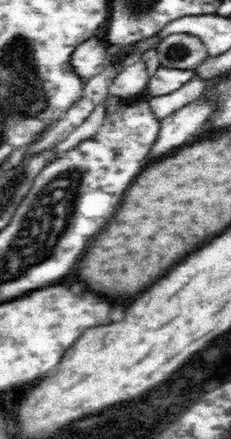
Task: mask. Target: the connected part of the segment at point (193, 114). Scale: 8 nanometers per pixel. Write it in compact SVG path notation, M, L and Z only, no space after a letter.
M195 99L164 117L156 139L157 143L151 149L151 159L165 157L167 153L185 145L183 141L189 141L191 135L201 135L201 127L205 127L209 111L213 111L209 103Z

